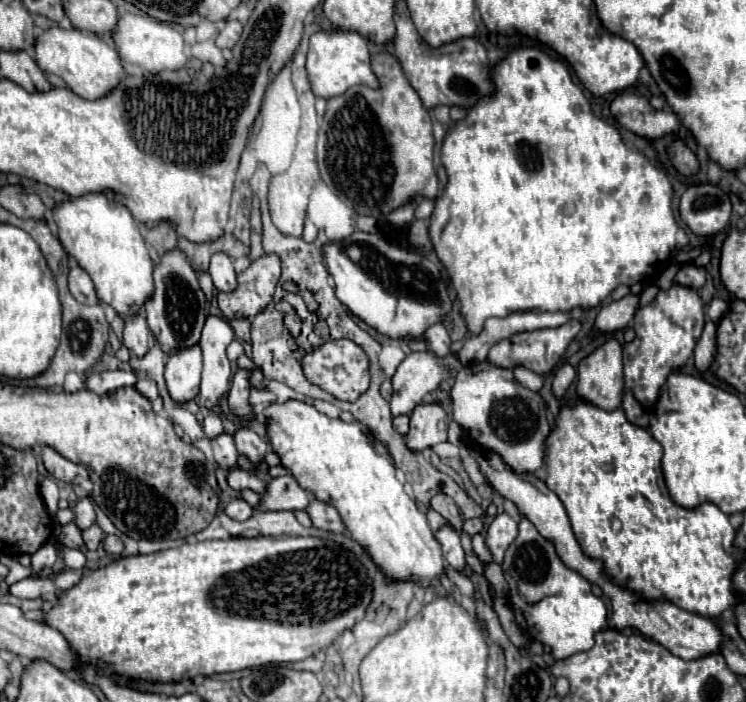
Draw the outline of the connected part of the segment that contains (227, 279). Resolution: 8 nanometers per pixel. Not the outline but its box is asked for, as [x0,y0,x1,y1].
[209,253,237,293]

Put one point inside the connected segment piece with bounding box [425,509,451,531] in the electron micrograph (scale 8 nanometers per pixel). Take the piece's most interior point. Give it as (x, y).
(436, 521)

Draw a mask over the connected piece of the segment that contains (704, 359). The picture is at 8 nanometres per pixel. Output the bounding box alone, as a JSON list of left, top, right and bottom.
[695,323,715,373]

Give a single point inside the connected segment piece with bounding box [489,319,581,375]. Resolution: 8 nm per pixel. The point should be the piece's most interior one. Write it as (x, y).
(541, 350)

